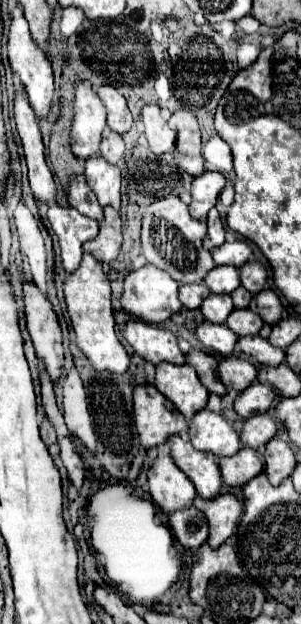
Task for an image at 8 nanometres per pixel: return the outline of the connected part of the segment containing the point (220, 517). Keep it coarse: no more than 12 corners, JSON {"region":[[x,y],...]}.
{"region":[[229,493],[195,497],[209,521],[207,543],[217,549],[235,531],[243,505]]}

